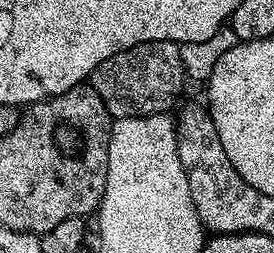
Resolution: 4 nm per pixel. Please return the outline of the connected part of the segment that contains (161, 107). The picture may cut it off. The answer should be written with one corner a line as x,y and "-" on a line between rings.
146,41
137,47
117,51
97,66
89,83
101,95
101,103
116,117
144,117
167,113
183,92
184,70
179,46
173,41

